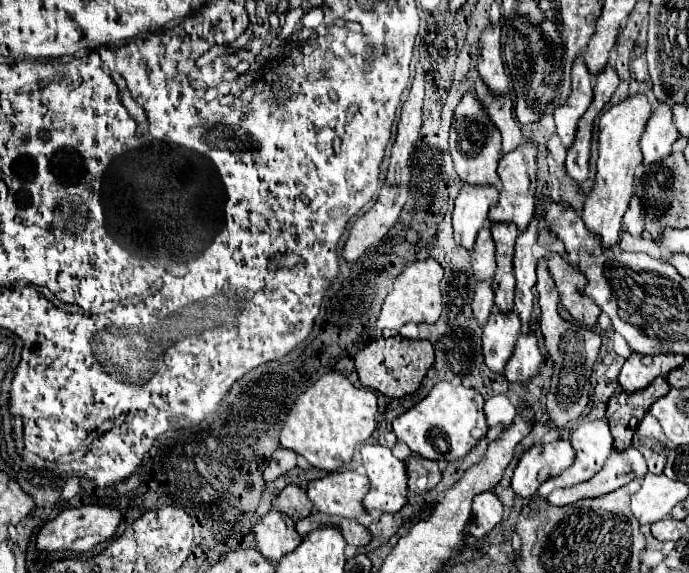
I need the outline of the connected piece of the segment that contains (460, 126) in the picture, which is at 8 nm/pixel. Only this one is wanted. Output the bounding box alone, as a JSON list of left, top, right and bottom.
[450,92,500,186]

